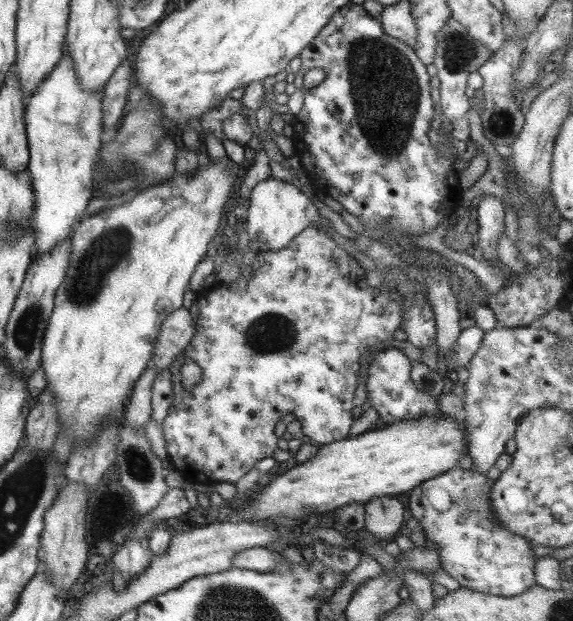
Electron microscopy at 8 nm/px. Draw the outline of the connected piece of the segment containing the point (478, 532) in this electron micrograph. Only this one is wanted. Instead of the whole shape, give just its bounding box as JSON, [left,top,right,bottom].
[403,469,535,597]

